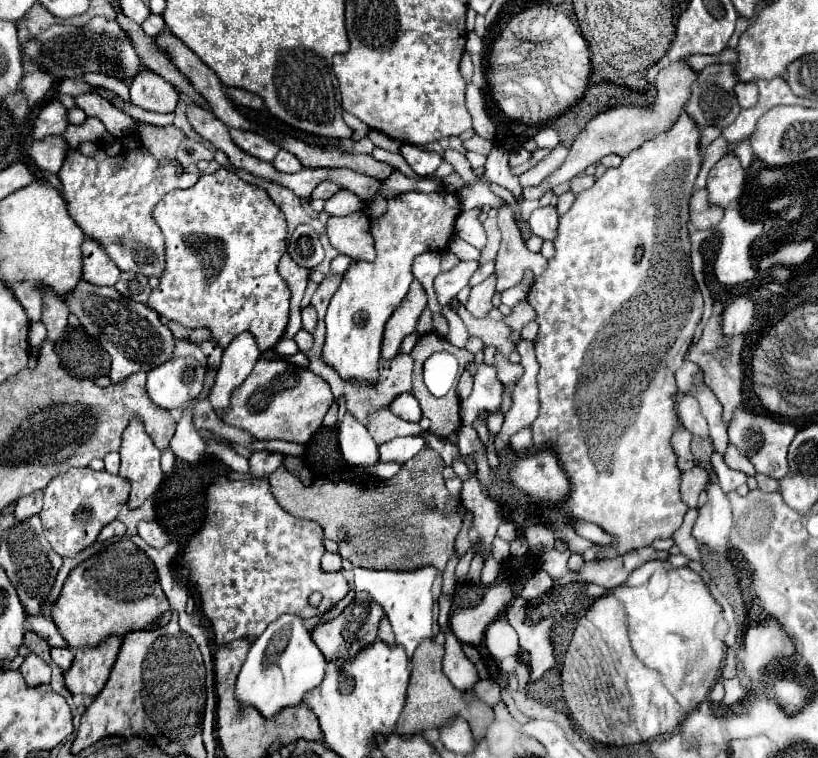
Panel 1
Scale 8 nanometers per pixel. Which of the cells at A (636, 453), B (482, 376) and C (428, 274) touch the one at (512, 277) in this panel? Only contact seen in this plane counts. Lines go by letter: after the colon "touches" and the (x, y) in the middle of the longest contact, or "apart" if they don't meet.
A: touches (544, 269)
B: apart
C: apart

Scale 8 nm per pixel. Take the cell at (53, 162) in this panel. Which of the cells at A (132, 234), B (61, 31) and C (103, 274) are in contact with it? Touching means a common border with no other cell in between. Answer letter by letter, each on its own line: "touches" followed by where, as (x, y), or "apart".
A: touches (63, 160)
B: apart
C: apart

